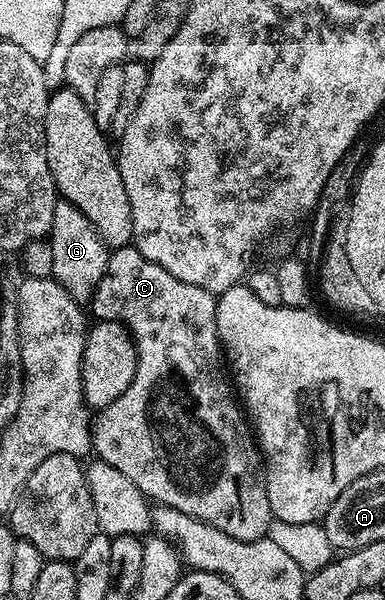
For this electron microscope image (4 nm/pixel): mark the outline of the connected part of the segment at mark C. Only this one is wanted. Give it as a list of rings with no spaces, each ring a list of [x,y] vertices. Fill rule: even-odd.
[[[134,244],[112,249],[108,253],[107,270],[91,294],[89,310],[92,310],[90,310],[92,315],[96,314],[94,316],[96,319],[104,322],[120,322],[122,326],[127,327],[127,333],[131,335],[135,344],[135,375],[129,388],[119,390],[115,394],[113,404],[102,407],[94,415],[91,444],[98,461],[113,464],[113,468],[117,468],[117,472],[125,472],[125,476],[129,476],[129,480],[133,480],[133,484],[137,484],[139,491],[152,503],[160,502],[161,505],[167,506],[168,511],[183,512],[185,516],[196,518],[205,524],[213,524],[213,528],[221,528],[221,532],[225,532],[237,540],[252,542],[258,538],[268,537],[273,519],[267,495],[265,466],[261,461],[261,451],[257,445],[256,435],[233,393],[233,386],[225,373],[224,363],[223,366],[219,363],[221,343],[215,319],[216,301],[216,295],[205,292],[205,288],[197,288],[197,284],[185,284],[185,280],[177,280],[177,276],[169,276],[169,272],[165,272],[165,268],[161,268],[161,264],[153,264],[153,260],[145,260],[145,256],[141,256],[141,252]]]

